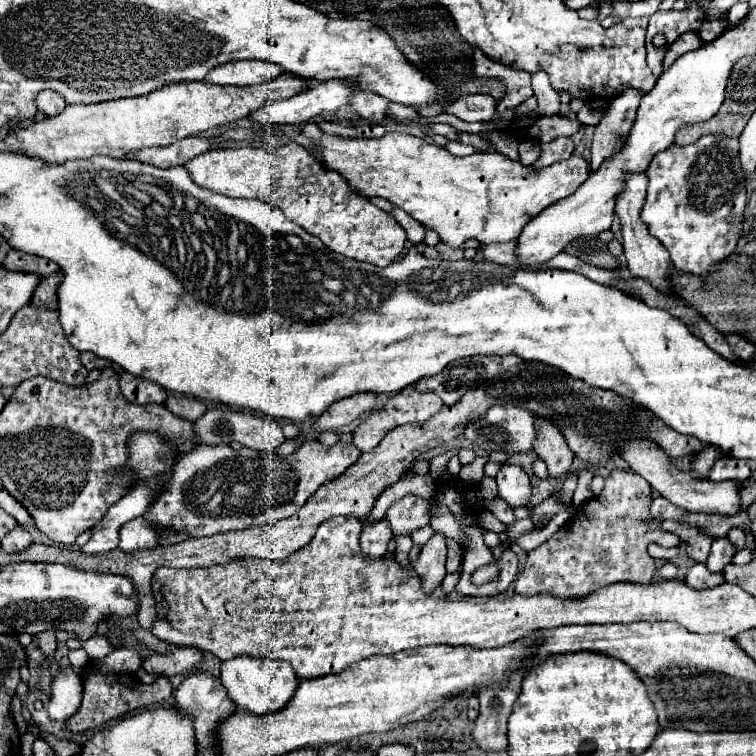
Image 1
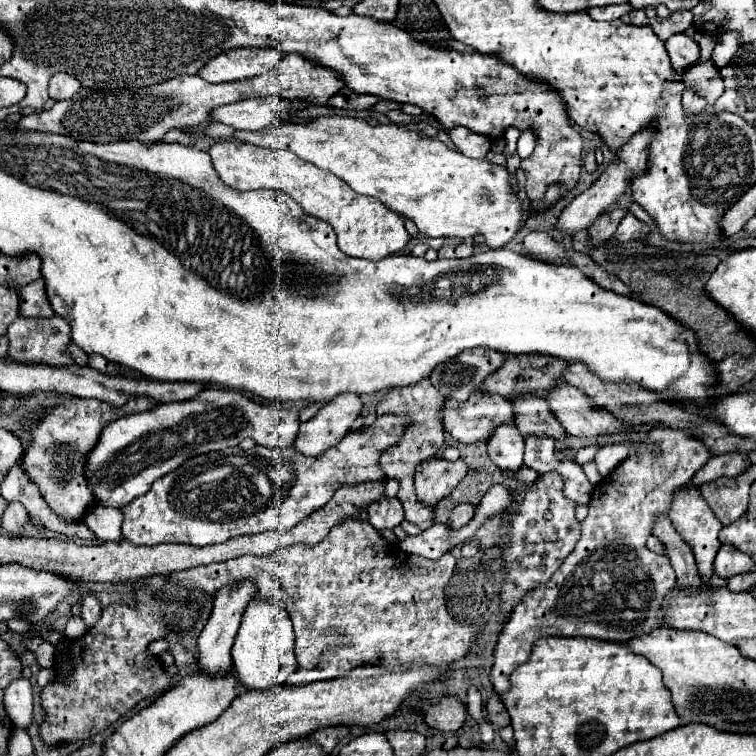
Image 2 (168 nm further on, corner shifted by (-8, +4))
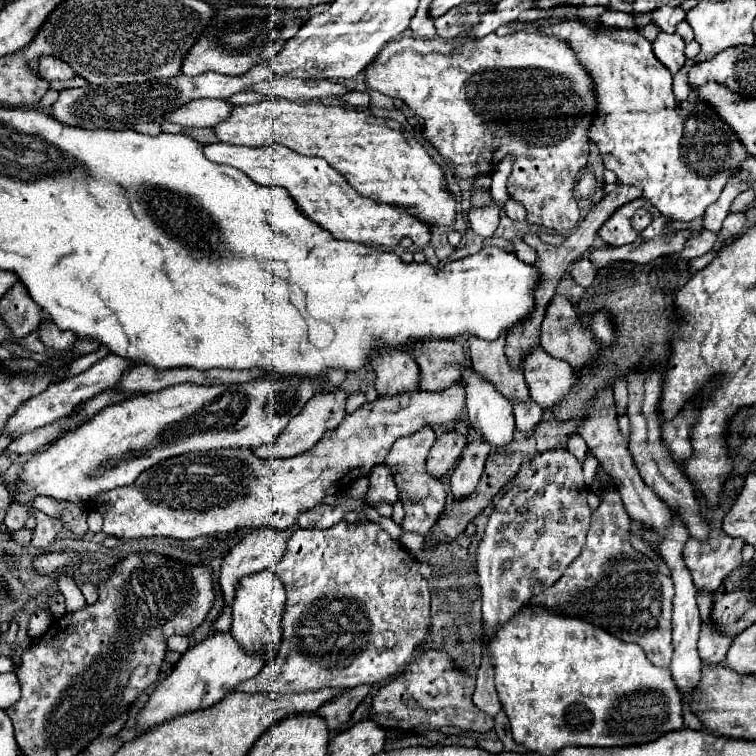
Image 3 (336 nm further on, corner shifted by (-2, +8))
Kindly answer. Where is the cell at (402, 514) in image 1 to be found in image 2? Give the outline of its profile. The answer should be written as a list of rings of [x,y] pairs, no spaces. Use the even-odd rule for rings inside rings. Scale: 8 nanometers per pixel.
[[[439,456],[425,460],[415,472],[415,490],[423,504],[437,506],[439,500],[449,496],[453,488],[465,478],[467,464],[463,460],[449,462]]]

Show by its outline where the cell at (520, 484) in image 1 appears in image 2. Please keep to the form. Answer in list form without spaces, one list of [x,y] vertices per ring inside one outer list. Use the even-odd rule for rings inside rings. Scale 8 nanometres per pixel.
[[[515,424],[497,426],[497,430],[493,430],[493,438],[489,438],[487,452],[499,468],[515,472],[523,464],[523,446],[525,440],[521,438],[521,432]]]

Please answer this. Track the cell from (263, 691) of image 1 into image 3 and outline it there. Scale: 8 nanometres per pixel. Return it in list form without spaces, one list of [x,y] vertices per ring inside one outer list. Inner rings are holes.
[[[261,570],[259,574],[251,574],[243,578],[237,586],[235,600],[233,600],[233,624],[231,624],[231,636],[247,654],[259,654],[263,652],[267,660],[271,660],[283,642],[283,610],[285,610],[285,586],[283,582],[271,572]]]

